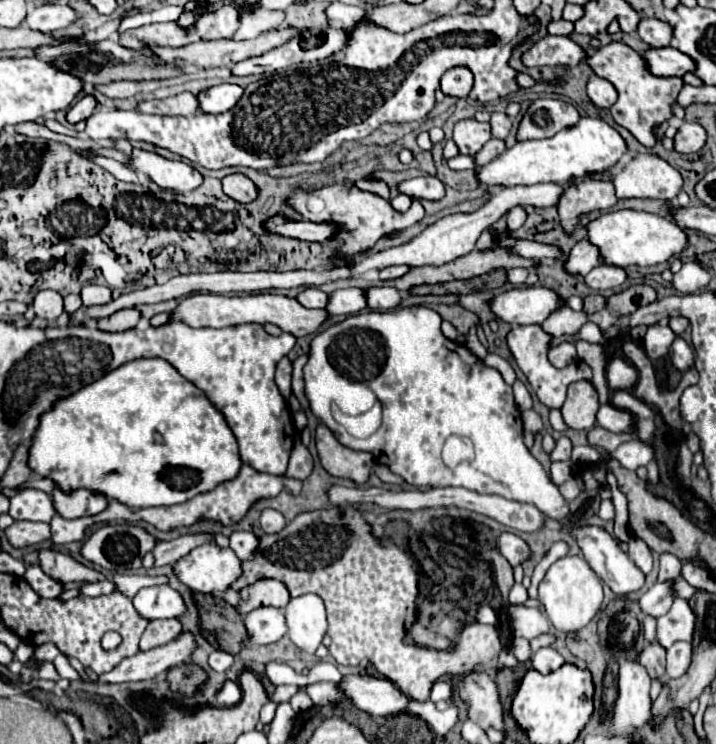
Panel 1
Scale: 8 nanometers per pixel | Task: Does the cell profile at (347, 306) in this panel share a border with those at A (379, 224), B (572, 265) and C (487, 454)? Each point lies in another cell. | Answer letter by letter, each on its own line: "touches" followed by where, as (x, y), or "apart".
A: apart
B: apart
C: touches (357, 312)

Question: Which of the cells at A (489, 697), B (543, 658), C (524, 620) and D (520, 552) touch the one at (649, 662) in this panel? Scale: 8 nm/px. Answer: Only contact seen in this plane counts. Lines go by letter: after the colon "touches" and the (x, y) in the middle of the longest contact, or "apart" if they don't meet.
A: apart
B: apart
C: apart
D: apart

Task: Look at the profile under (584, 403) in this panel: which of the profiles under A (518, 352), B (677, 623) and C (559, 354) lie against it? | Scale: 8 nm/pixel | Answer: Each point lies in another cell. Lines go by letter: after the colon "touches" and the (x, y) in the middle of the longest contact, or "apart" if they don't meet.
A: touches (567, 388)
B: apart
C: apart

